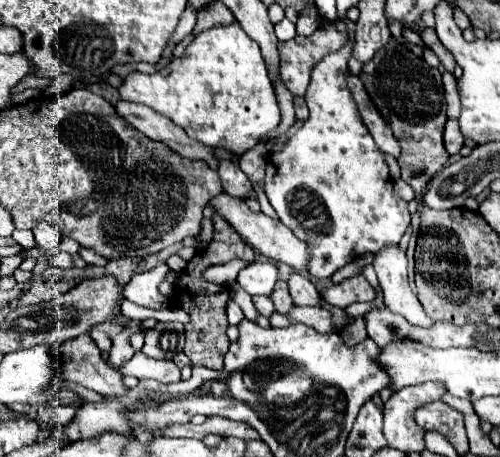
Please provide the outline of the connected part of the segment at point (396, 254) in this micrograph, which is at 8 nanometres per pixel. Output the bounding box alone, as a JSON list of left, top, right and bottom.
[374,247,432,327]

